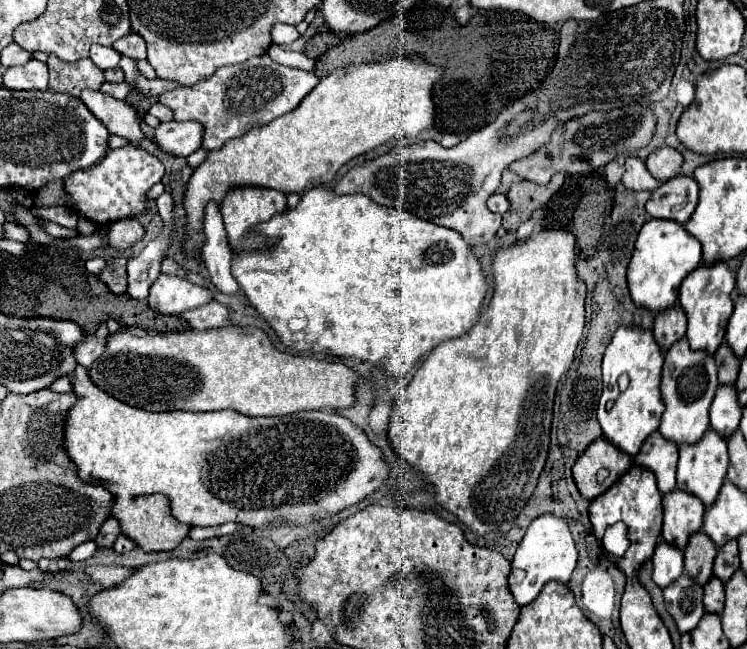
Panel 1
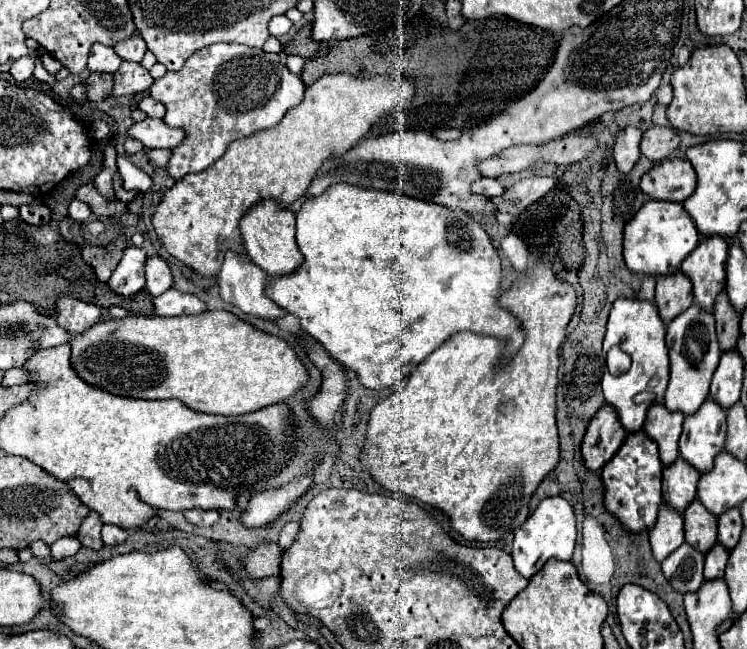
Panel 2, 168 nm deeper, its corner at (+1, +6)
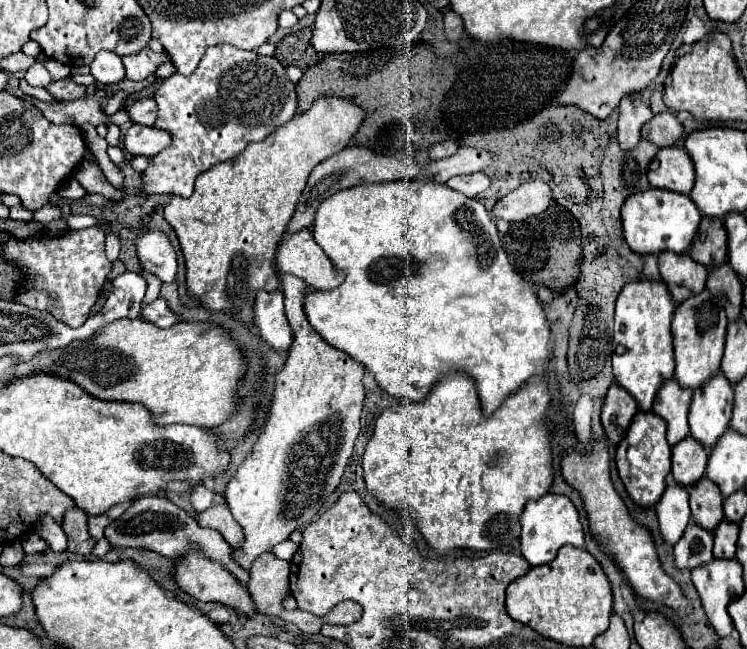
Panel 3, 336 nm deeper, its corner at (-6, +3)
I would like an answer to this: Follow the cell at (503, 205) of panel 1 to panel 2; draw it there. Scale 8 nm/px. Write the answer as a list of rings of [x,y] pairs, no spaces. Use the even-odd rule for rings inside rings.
[[[477,179],[471,183],[471,191],[477,193],[477,195],[483,195],[483,197],[497,197],[501,195],[505,189],[501,187],[501,183],[497,179]]]

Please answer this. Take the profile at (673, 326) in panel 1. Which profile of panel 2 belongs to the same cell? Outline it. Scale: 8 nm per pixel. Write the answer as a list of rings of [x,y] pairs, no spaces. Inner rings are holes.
[[[675,271],[671,275],[663,275],[663,279],[657,279],[655,303],[659,307],[659,315],[665,323],[669,323],[681,311],[691,307],[693,287],[691,287],[691,281],[687,279],[687,275],[683,275],[681,271]]]

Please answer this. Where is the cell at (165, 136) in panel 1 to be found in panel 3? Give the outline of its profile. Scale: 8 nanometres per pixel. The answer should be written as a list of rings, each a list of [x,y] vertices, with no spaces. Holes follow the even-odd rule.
[[[132,124],[124,136],[124,148],[132,156],[156,156],[172,144],[172,136],[166,130]]]

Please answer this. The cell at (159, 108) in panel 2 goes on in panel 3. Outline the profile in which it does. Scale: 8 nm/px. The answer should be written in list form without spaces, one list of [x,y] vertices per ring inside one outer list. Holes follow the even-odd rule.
[[[142,98],[142,100],[136,100],[132,106],[128,106],[128,112],[130,112],[132,122],[154,126],[156,116],[158,116],[158,104],[154,98]]]

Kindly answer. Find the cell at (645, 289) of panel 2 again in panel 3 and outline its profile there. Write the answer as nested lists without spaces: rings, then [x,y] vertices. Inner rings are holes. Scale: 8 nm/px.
[[[649,254],[644,257],[644,278],[646,280],[660,280],[660,272],[658,267],[658,256]]]

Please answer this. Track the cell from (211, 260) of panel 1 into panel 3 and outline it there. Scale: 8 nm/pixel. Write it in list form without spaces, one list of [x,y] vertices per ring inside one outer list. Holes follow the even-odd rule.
[[[282,290],[274,292],[256,292],[254,300],[254,324],[260,328],[262,338],[276,350],[286,352],[292,342],[292,328],[284,314],[284,294]]]

